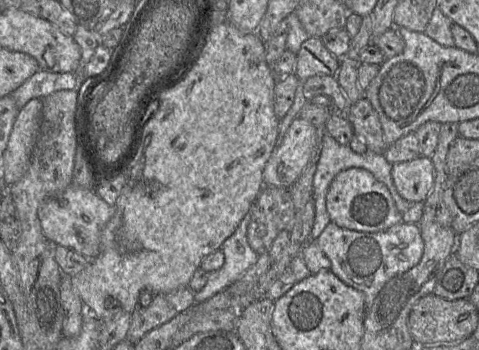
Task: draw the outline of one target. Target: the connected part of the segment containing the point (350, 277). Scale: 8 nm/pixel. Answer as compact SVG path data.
M330 222L315 242L331 261L330 270L344 283L364 293L366 312L372 306L383 286L391 278L416 266L421 260L424 251L424 241L419 225L405 222L374 233L349 230Z

